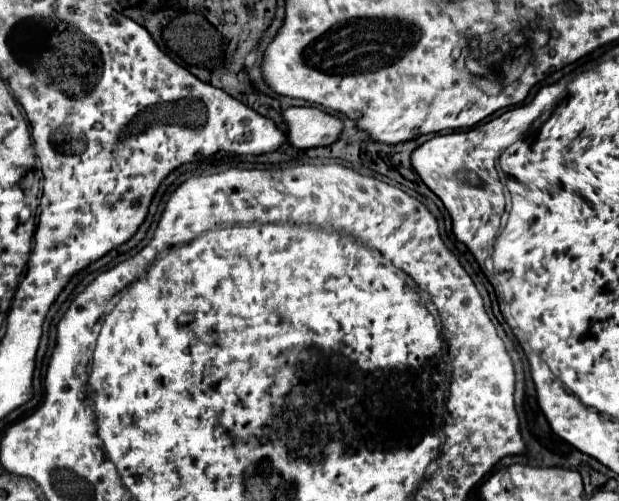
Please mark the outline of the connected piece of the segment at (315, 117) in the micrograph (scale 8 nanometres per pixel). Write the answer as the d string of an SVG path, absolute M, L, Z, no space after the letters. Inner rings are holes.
M316 107L282 109L282 119L288 127L288 143L298 149L330 145L338 139L342 121Z

